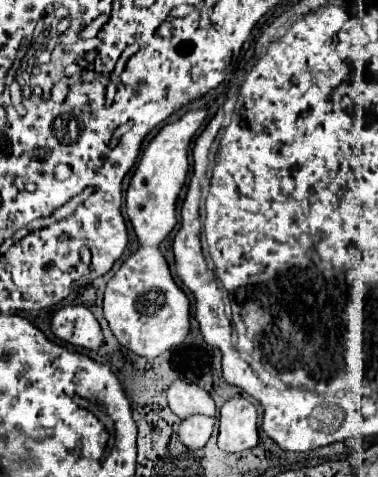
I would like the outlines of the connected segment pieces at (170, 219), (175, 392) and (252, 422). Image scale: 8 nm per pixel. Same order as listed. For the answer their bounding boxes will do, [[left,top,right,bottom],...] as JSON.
[[126,106,208,246],[166,380,216,418],[218,398,258,452]]

